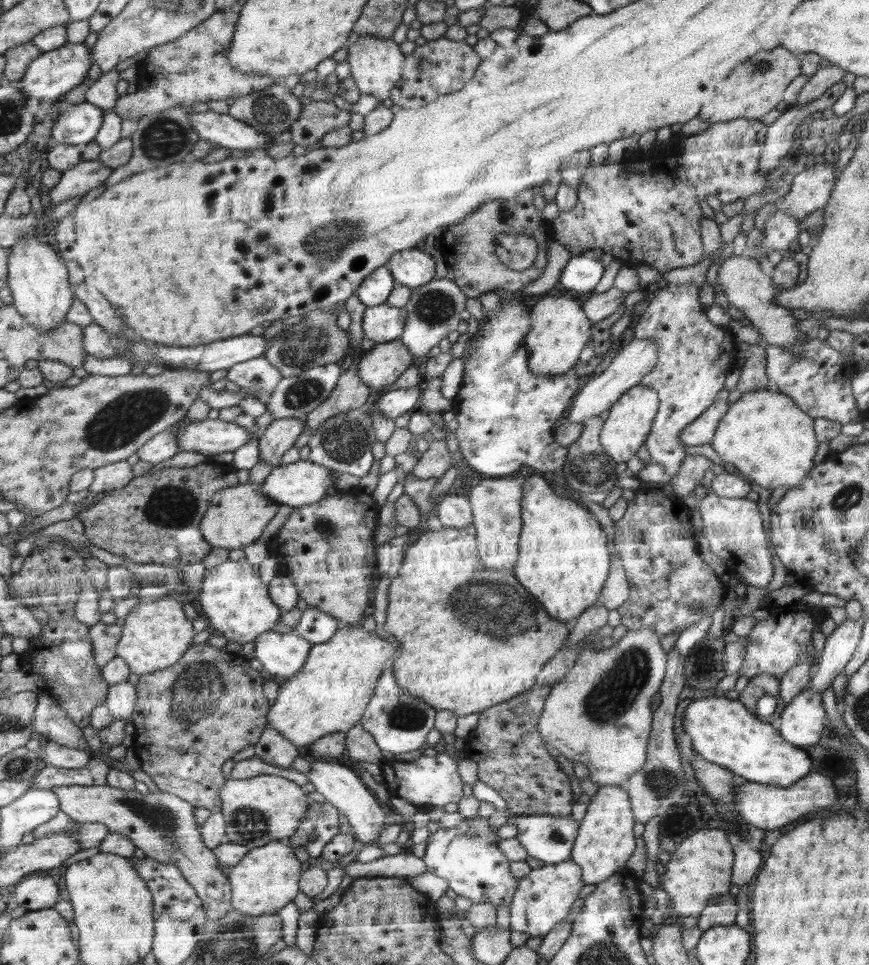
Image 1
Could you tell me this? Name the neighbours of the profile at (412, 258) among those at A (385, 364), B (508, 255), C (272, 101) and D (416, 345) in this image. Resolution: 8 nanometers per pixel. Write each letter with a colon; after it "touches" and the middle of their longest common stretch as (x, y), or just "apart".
A: apart
B: apart
C: apart
D: touches (422, 285)

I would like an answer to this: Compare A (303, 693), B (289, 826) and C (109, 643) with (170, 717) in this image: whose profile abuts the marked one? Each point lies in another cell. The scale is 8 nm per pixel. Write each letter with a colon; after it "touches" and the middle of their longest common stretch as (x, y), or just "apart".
A: touches (268, 713)
B: touches (220, 796)
C: apart

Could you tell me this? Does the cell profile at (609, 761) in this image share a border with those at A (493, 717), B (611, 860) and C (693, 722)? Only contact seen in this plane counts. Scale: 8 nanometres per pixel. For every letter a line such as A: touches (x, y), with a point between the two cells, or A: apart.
A: touches (544, 702)
B: touches (610, 784)
C: apart

